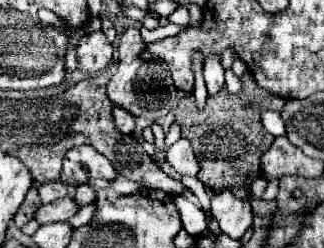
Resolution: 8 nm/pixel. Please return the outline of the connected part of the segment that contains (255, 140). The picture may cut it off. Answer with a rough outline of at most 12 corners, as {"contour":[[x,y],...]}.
{"contour":[[248,72],[240,92],[182,98],[174,116],[216,192],[260,176],[274,136],[260,124],[284,98]]}

